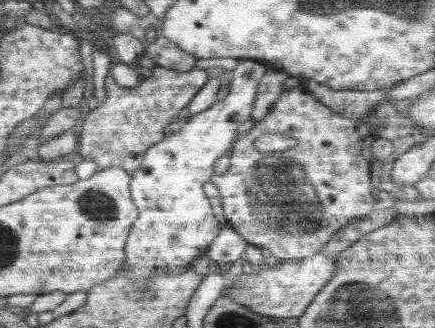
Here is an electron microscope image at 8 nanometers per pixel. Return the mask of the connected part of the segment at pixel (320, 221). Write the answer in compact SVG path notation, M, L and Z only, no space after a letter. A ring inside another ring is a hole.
M298 85L295 88L288 91L287 89L281 93L277 103L271 108L271 111L263 119L254 122L253 127L247 131L247 133L238 136L234 141L232 150L230 152L230 164L229 167L225 170L225 173L222 174L213 174L209 178L209 182L214 183L216 188L219 190L219 195L221 198L221 203L223 206L223 213L227 218L226 225L231 226L239 235L251 245L256 245L257 247L262 248L267 254L272 254L278 259L301 259L305 257L311 257L314 253L319 253L320 249L324 248L324 245L327 245L327 242L332 239L332 237L339 231L343 229L346 225L349 225L355 220L369 215L375 208L377 199L373 198L371 195L372 185L371 185L371 164L374 160L373 156L373 143L381 138L389 138L393 141L397 137L404 137L411 135L413 133L412 121L410 118L401 117L397 114L397 109L393 107L393 104L388 101L382 101L374 107L371 111L365 113L360 119L357 118L347 118L343 114L338 114L333 112L331 108L324 103L321 103L312 93L309 93L302 87ZM280 131L294 132L297 139L297 146L283 151L283 152L274 152L269 154L261 154L261 152L255 150L256 141L265 134L276 134Z

